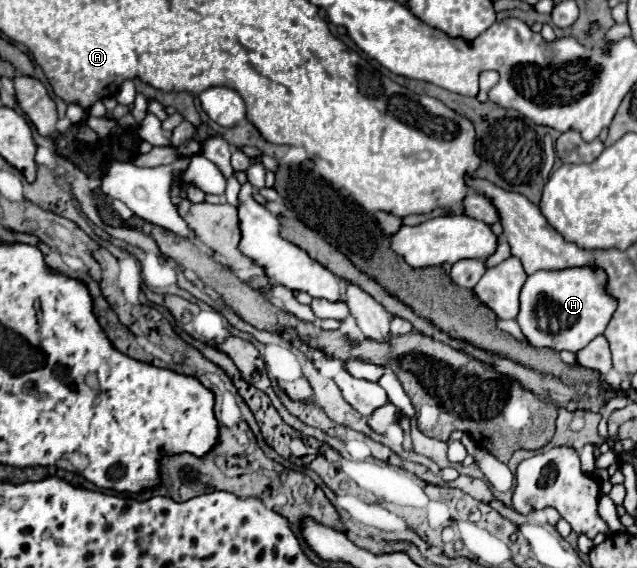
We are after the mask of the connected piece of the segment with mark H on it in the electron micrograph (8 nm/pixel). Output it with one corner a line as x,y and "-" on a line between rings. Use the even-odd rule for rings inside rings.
592,268
540,270
528,276
520,292
520,312
516,316
528,344
534,348
552,348
556,352
576,352
602,334
616,310
616,300
606,294
604,282
606,274

